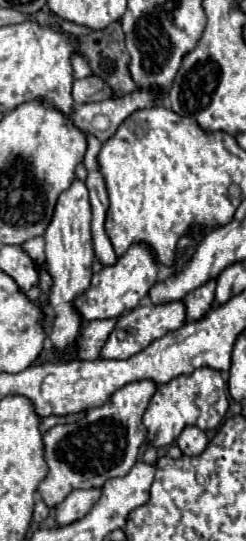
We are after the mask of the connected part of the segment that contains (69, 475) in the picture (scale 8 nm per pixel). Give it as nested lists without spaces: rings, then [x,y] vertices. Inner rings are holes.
[[[151,380],[125,384],[111,396],[111,400],[107,400],[107,404],[103,404],[103,408],[93,408],[77,422],[57,424],[43,434],[49,474],[39,482],[37,492],[49,508],[59,506],[73,490],[101,488],[107,480],[125,476],[135,466],[139,448],[147,436],[141,418],[155,390],[157,386],[151,384]]]

